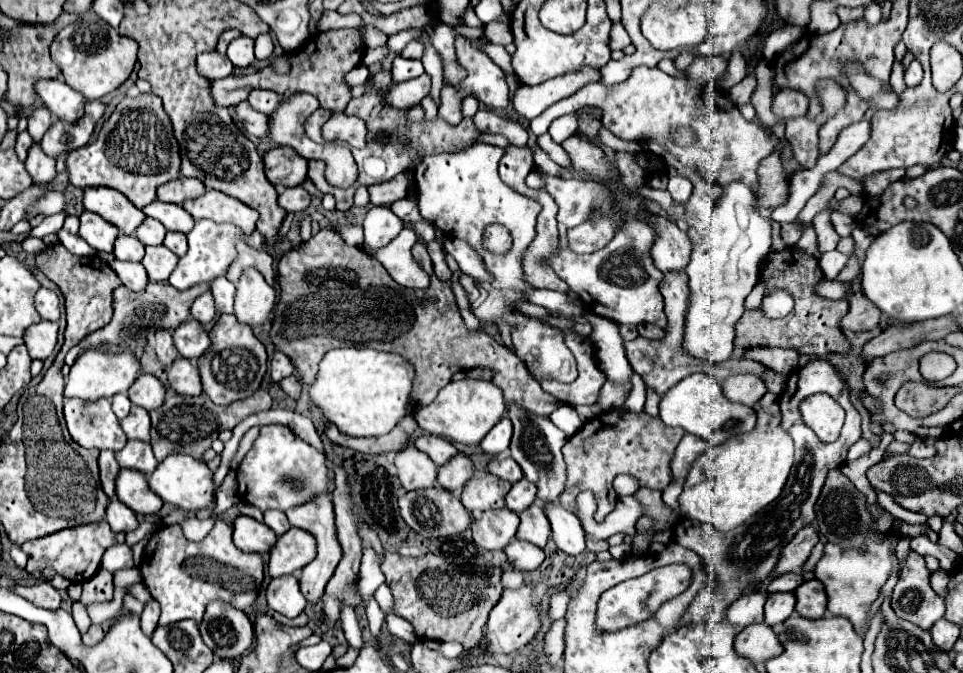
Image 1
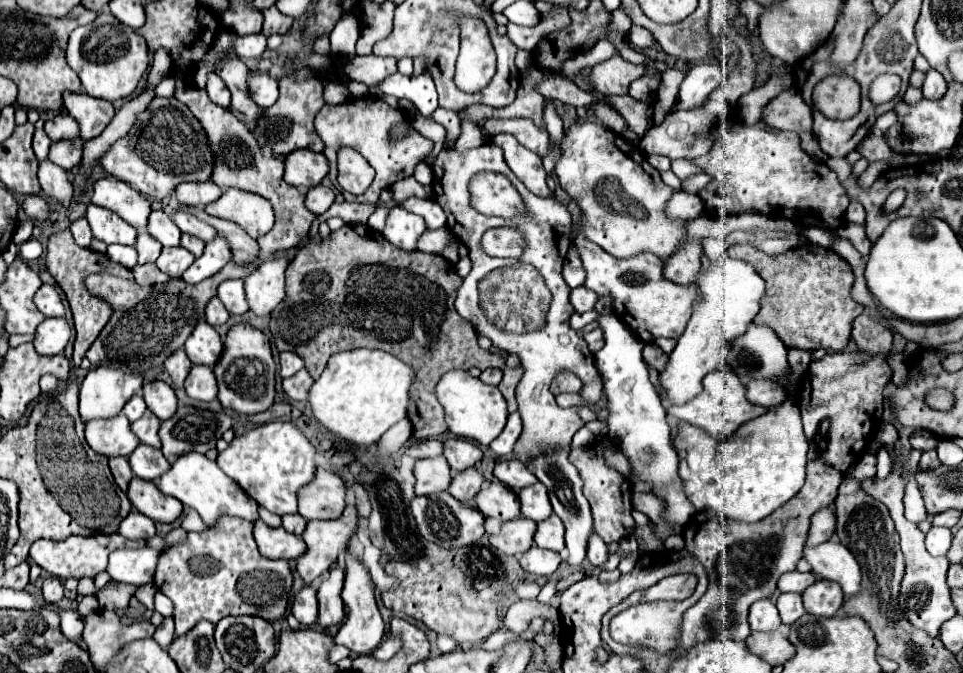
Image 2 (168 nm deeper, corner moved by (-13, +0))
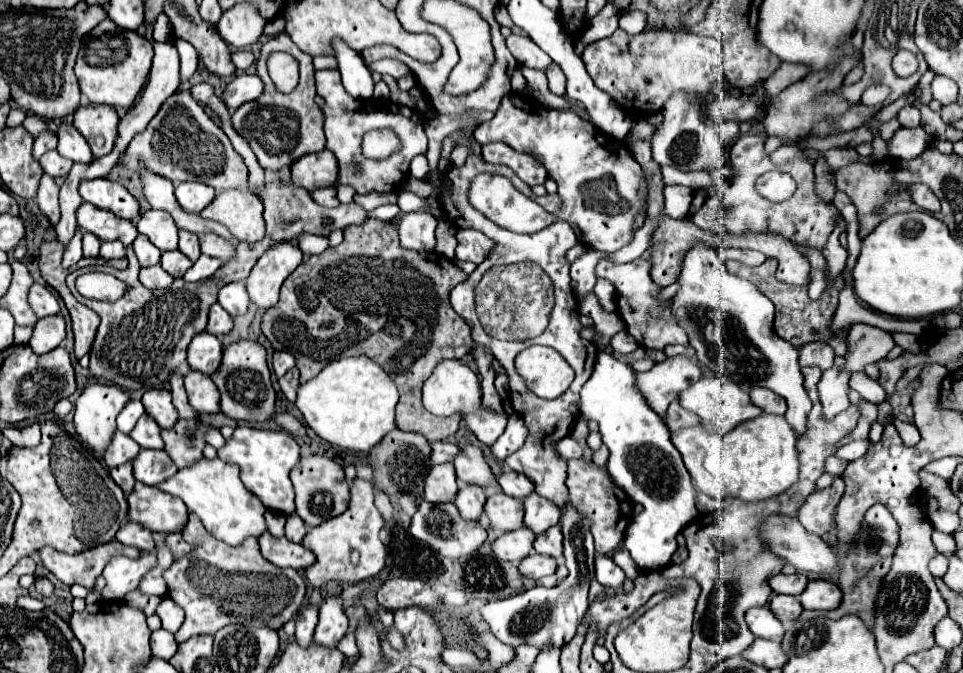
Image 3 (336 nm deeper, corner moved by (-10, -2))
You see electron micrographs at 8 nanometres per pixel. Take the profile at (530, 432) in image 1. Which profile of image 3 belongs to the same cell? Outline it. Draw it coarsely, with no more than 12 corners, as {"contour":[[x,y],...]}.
{"contour":[[573,505],[561,529],[569,575],[479,609],[501,643],[561,649],[589,609],[595,549]]}

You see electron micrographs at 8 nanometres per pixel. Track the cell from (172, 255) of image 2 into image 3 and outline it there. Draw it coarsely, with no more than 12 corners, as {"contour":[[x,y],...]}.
{"contour":[[165,251],[161,267],[171,277],[183,277],[193,263],[181,251]]}

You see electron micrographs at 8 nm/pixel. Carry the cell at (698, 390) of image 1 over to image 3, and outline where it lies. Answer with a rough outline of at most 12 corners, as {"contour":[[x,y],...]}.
{"contour":[[701,377],[681,405],[725,435],[763,413],[727,377]]}

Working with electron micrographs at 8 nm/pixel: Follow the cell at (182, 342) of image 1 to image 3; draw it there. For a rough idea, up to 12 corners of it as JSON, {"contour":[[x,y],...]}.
{"contour":[[203,331],[193,337],[187,361],[211,375],[223,353],[221,341]]}

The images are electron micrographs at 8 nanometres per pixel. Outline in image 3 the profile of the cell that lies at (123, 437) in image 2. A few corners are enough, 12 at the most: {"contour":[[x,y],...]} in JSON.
{"contour":[[117,431],[107,453],[107,467],[133,461],[139,451],[129,435]]}

